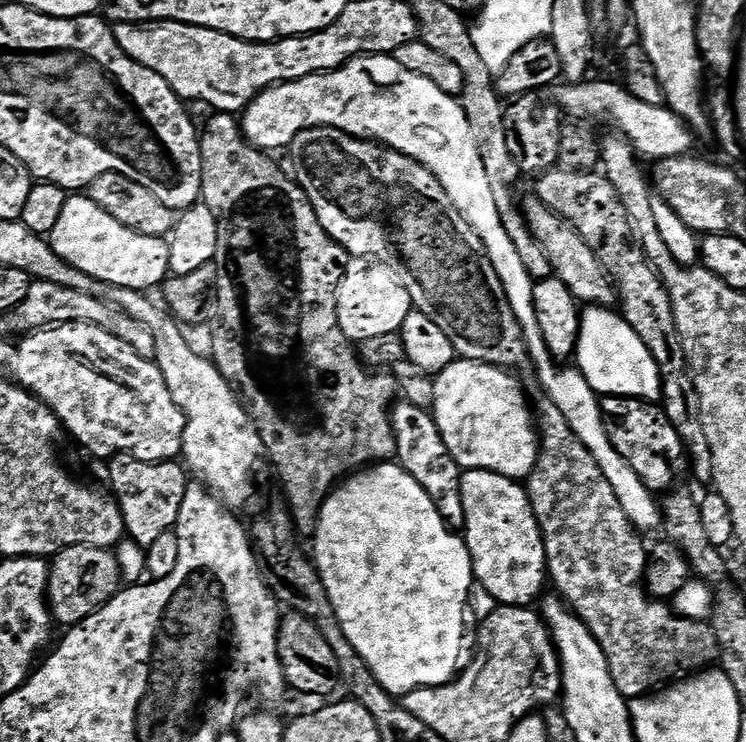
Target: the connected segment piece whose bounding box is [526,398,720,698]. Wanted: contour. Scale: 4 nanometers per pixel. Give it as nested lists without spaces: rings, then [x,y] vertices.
[[[540,398],[540,401],[535,401],[534,404],[534,419],[540,437],[540,453],[536,459],[534,470],[528,476],[526,487],[528,489],[528,497],[530,498],[530,506],[536,515],[540,533],[544,536],[544,549],[548,559],[547,575],[550,577],[551,587],[553,584],[557,588],[553,589],[558,593],[560,599],[576,613],[576,617],[587,626],[590,634],[594,634],[598,646],[602,646],[602,654],[606,654],[606,662],[610,666],[610,674],[614,678],[614,686],[618,686],[618,690],[625,698],[646,696],[653,690],[659,689],[661,686],[667,685],[669,682],[675,681],[685,674],[695,674],[707,669],[709,666],[715,665],[720,659],[720,647],[718,646],[718,638],[714,634],[711,623],[702,620],[685,620],[677,616],[675,611],[665,601],[657,600],[648,595],[648,589],[644,585],[644,572],[648,569],[650,552],[646,544],[644,548],[643,539],[645,537],[641,535],[635,525],[632,524],[630,518],[626,516],[621,503],[618,502],[618,496],[615,494],[613,486],[610,486],[605,475],[602,474],[602,470],[598,468],[598,462],[590,454],[590,450],[579,441],[578,435],[574,434],[574,430],[570,428],[570,423],[566,422],[566,418],[562,416],[562,411],[558,410],[558,407],[551,400]]]

